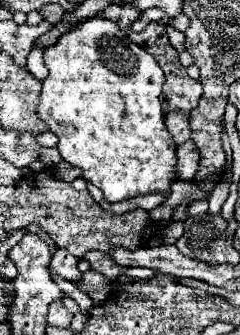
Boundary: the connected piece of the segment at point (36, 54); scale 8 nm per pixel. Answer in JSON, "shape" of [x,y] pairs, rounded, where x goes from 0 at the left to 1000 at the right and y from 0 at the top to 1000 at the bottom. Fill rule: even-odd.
{"shape":[[[142,140],[125,152],[125,164],[108,170],[108,194],[117,194],[125,218],[142,218],[150,236],[183,236],[192,218],[200,218],[200,206],[183,194],[183,176],[175,176],[175,146],[167,140]]]}

